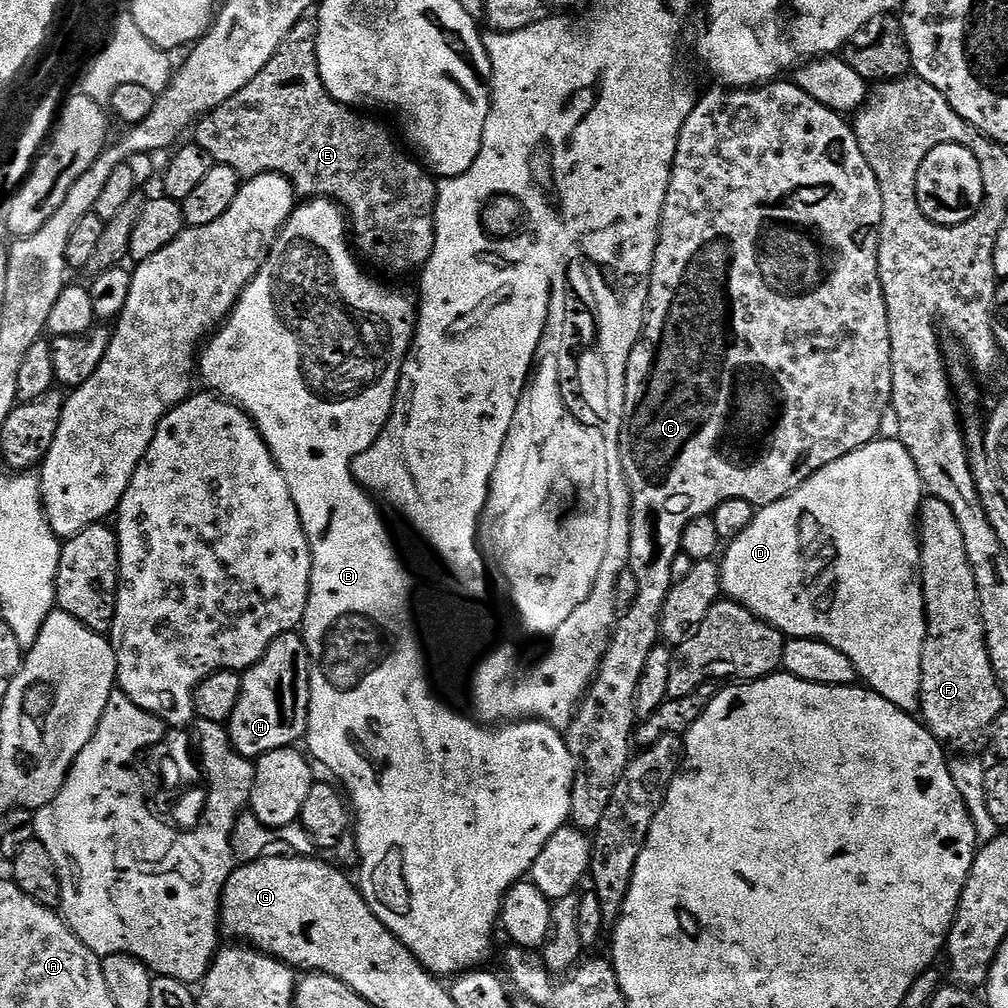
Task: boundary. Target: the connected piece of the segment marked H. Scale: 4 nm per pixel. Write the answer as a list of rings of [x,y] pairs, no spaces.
[[[299,631],[283,632],[262,654],[262,658],[242,676],[242,694],[238,694],[238,706],[227,722],[228,736],[232,747],[249,758],[258,758],[270,750],[282,750],[299,745],[308,735],[308,677],[310,675],[310,657]]]

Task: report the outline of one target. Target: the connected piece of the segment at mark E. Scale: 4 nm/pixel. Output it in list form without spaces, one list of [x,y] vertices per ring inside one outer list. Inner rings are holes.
[[[305,18],[296,23],[294,30],[290,30],[290,34],[286,34],[282,46],[278,46],[274,58],[270,58],[270,62],[262,70],[262,74],[258,74],[254,78],[254,82],[242,86],[242,90],[238,90],[238,94],[234,94],[234,98],[222,102],[222,106],[218,106],[213,112],[209,112],[207,116],[203,117],[203,119],[195,125],[194,133],[196,132],[196,136],[194,136],[194,140],[195,143],[202,146],[202,150],[209,152],[215,163],[230,166],[230,170],[234,170],[242,178],[251,178],[253,176],[261,176],[267,172],[273,172],[274,174],[287,178],[292,184],[292,188],[295,190],[297,197],[335,200],[341,209],[350,217],[350,232],[354,237],[355,251],[359,253],[365,261],[368,259],[374,267],[381,268],[384,272],[414,271],[413,273],[415,273],[417,270],[423,269],[424,265],[428,263],[434,250],[434,238],[436,237],[436,190],[438,184],[403,147],[400,149],[399,146],[392,141],[391,134],[388,133],[378,121],[371,120],[368,116],[371,115],[361,114],[359,111],[349,108],[347,104],[338,103],[326,90],[326,86],[322,82],[320,71],[318,70],[316,22],[315,19]]]

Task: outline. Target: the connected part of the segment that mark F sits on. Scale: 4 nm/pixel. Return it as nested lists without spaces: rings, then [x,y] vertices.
[[[925,495],[924,501],[920,504],[918,535],[920,580],[924,583],[924,609],[928,615],[926,642],[922,646],[919,715],[941,744],[949,749],[957,748],[955,750],[957,753],[968,754],[973,751],[971,748],[975,746],[976,739],[983,732],[985,735],[995,724],[996,719],[1006,711],[1006,697],[1002,694],[1002,686],[990,662],[990,650],[980,613],[974,570],[966,554],[966,538],[962,534],[962,526],[958,526],[954,510],[950,510],[950,506],[946,506],[946,502],[942,502],[936,496]]]

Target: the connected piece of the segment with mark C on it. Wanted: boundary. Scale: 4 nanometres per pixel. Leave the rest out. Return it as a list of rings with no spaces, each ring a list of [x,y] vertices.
[[[784,83],[761,84],[758,88],[715,86],[697,99],[678,138],[670,190],[662,210],[660,237],[648,279],[648,315],[644,318],[644,332],[626,366],[624,425],[621,426],[620,446],[622,466],[632,495],[628,563],[634,578],[638,578],[638,598],[634,598],[634,606],[626,609],[617,619],[612,629],[612,641],[608,643],[600,668],[566,729],[568,749],[576,763],[570,820],[577,828],[594,830],[598,822],[602,822],[602,814],[606,814],[606,806],[610,806],[614,786],[618,786],[618,778],[622,778],[634,755],[638,678],[642,678],[650,650],[657,648],[662,640],[660,615],[674,583],[672,563],[682,551],[682,538],[688,523],[694,518],[710,516],[715,508],[722,506],[722,502],[730,502],[730,498],[742,498],[757,506],[786,498],[786,494],[798,490],[798,486],[822,470],[822,466],[830,466],[830,462],[838,462],[838,458],[877,439],[884,424],[884,411],[887,413],[892,403],[890,322],[886,318],[886,298],[878,278],[878,242],[882,226],[882,190],[878,190],[878,178],[874,178],[874,170],[870,170],[870,162],[866,162],[858,146],[853,125],[849,121],[847,124],[841,113],[822,106],[822,102],[814,102],[814,98],[810,98],[810,94],[806,94],[806,90],[796,83]]]

